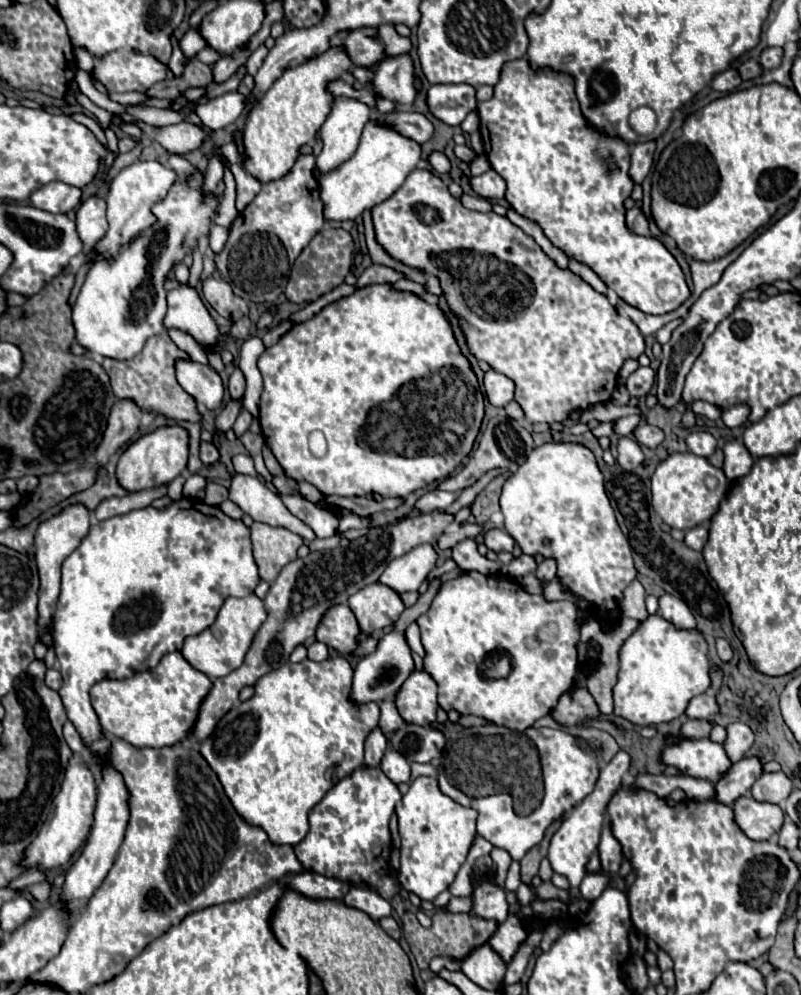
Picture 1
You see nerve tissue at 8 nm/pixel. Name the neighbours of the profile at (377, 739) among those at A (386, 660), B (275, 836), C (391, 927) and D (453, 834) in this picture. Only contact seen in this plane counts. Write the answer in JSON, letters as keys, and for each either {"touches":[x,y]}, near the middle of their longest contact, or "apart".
{"A":"apart","B":{"touches":[363,745]},"C":"apart","D":"apart"}

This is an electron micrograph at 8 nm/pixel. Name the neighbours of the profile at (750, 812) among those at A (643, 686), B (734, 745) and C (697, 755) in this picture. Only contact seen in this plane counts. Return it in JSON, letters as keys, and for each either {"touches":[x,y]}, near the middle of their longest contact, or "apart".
{"A":"apart","B":"apart","C":"apart"}

